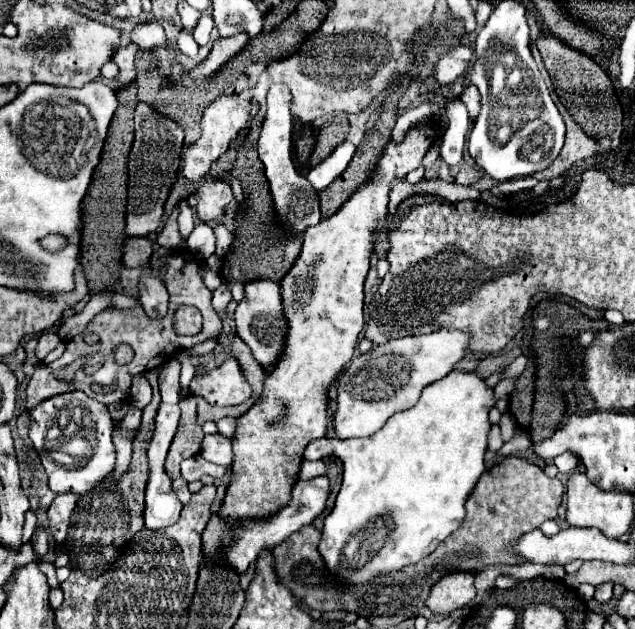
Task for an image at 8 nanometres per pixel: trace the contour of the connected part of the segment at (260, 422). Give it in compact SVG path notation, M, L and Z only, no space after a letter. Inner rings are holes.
M432 123L432 127L412 127L402 143L390 141L372 179L332 217L306 229L302 253L280 283L288 319L284 357L266 373L260 399L238 419L238 431L232 441L232 479L222 509L218 511L222 517L258 519L288 505L306 445L326 437L330 427L326 391L350 363L364 327L364 279L370 269L376 235L386 225L390 181L422 165L422 157L436 141L436 133L438 127ZM280 405L288 405L288 417L280 425L268 425L280 413Z

